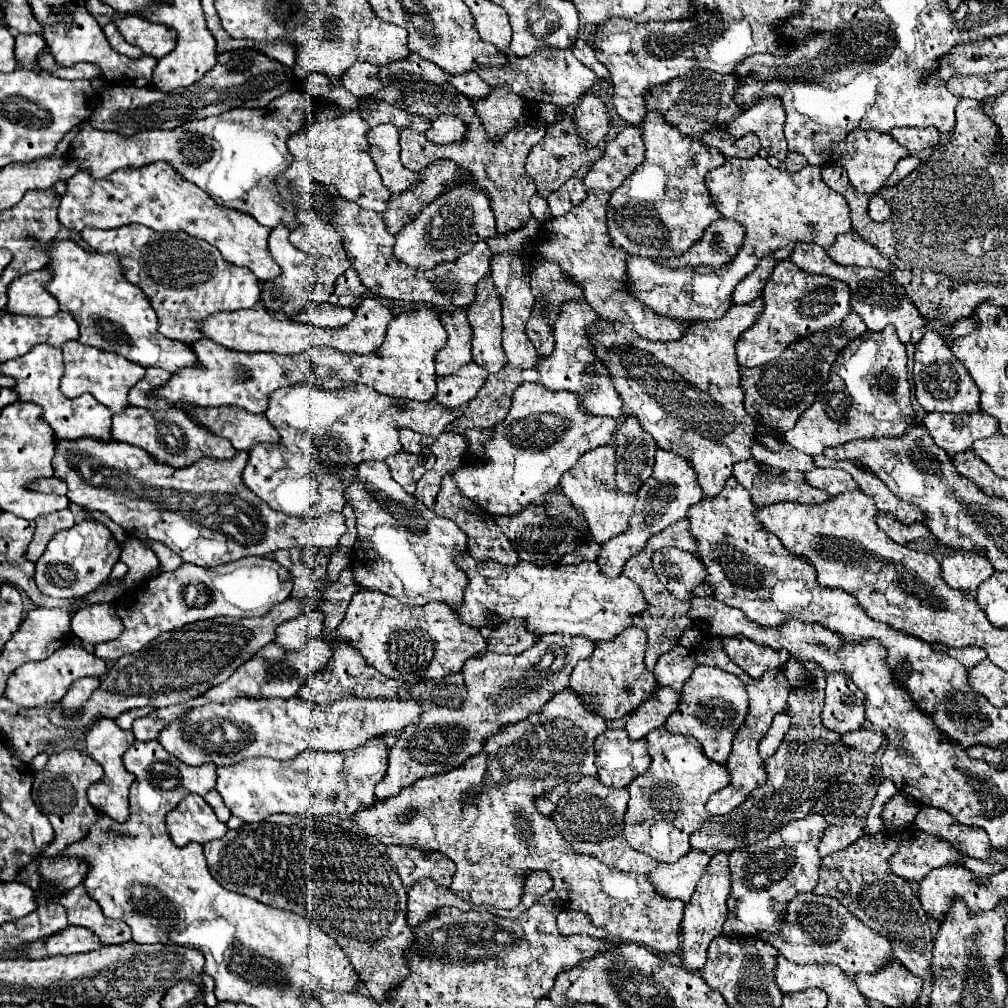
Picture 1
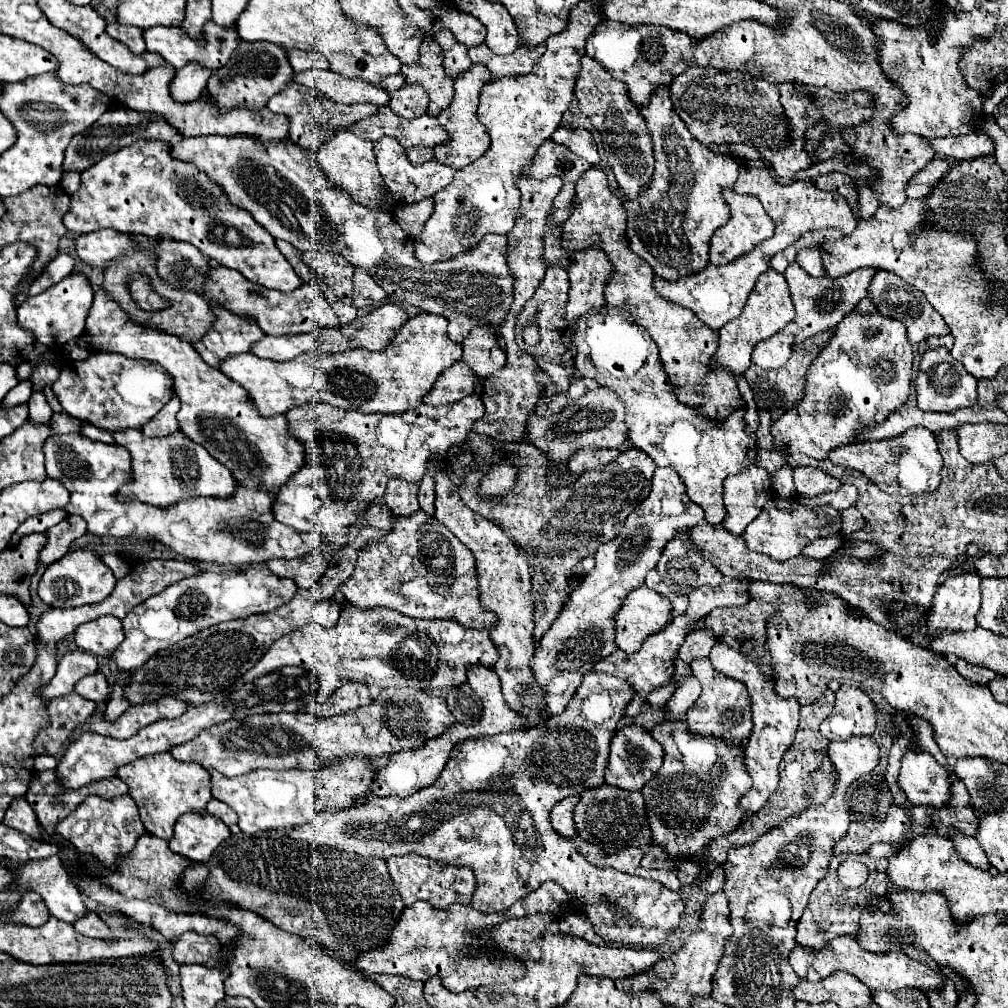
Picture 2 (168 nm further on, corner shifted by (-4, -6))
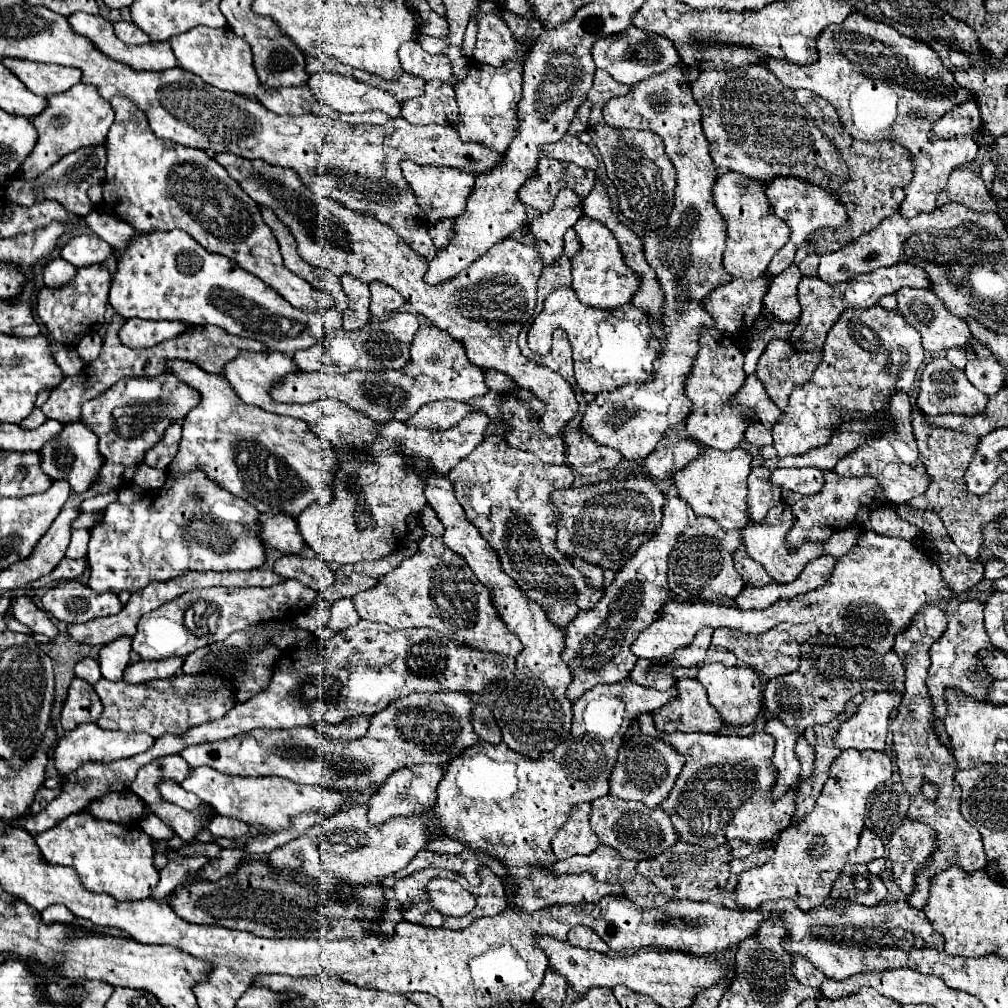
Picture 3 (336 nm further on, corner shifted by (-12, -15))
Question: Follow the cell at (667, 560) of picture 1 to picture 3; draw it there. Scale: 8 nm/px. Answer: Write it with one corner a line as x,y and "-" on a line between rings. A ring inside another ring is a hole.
699,517
695,525
687,527
669,555
669,589
675,591
677,601
735,599
743,589
743,581
733,567
731,555
741,541
739,531
721,531
709,517

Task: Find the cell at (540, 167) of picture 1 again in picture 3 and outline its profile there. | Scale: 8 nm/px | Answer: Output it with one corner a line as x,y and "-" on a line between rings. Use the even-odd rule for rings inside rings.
541,157
537,175
523,185
519,199
541,213
553,205
553,199
561,189
573,189
581,199
585,199
593,189
595,177
597,173
593,169
581,169
575,163

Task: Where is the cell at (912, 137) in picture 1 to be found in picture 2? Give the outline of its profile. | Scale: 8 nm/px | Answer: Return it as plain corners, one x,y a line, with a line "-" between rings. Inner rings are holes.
971,132
965,136
957,136
957,138
935,138
935,152
941,158
955,158
955,160
971,160
971,158
981,158
981,156
991,156
993,154
993,140
991,136
987,136
985,132

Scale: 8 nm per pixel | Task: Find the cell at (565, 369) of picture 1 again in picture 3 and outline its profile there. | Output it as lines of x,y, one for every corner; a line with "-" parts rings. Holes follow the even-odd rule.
581,215
579,221
575,223
575,231
583,245
583,249
571,259
573,289
579,297
579,301
583,305
591,305
591,307
599,307
599,309
615,309
615,307
629,303
633,293
637,291
639,277
635,275
635,271
631,271
623,263
621,251
619,251
619,245
615,241
613,233
603,223
589,219
585,215

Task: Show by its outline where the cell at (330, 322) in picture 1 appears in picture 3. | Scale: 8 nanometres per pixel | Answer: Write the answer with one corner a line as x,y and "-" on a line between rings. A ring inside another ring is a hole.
185,231
137,233
117,263
109,303
123,317
153,321
183,321
189,325
217,325
231,335
259,339
271,351
293,355
319,343
329,331
341,329
341,313
331,307
323,311
299,311
283,301
277,291
261,279
243,271
235,261
205,251

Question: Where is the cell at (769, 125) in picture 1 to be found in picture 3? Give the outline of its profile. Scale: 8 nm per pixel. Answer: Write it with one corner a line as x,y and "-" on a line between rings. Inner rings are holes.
801,89
795,95
805,105
805,109
811,113
811,117
815,119
815,125
835,143
839,157
845,161
845,165
849,169
849,181
843,187
839,187
839,191
835,195
847,207
849,221
839,229
823,229
823,231
813,233
807,239
807,243
803,245
803,251
807,251
807,255
811,255
811,253
825,255
825,253
843,249
847,243
853,243
859,235
875,229
885,217
895,215
899,211
899,203
893,201
891,189
893,187
905,187
911,181
913,165
911,165
909,151
905,151
905,147
899,145
899,143
891,143
891,141
889,143
887,141
865,143
865,141
851,139
847,135
847,131
843,131
839,117
837,117
835,109
831,107
831,103
827,103
819,95
813,95
807,89

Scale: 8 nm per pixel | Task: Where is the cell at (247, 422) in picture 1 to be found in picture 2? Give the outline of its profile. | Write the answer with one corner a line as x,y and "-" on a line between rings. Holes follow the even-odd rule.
97,290
91,312
87,316
87,330
83,338
87,338
87,342
91,342
91,348
95,348
97,352
117,352
127,358
157,362
163,368
167,368
167,372
175,378
177,398
181,400
181,410
177,412
179,430
193,442
201,444
223,466
227,466
237,484
247,488
257,488
257,490
269,490
271,494
277,494
279,488
305,464
305,444
289,434
287,418
283,414
271,418
259,416
249,394
237,382
229,380
223,372
207,366
189,342
183,342
169,334
159,334
157,330
143,330
143,326
139,328
133,322
125,322
125,320
127,318
123,310
119,310
119,306
115,306
113,302
107,302
107,298
103,298
103,292

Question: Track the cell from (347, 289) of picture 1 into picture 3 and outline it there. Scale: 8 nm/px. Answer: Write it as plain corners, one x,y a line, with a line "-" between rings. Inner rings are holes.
371,281
369,291
371,291
371,315
373,317
381,317
385,313
397,311
401,305
405,305
403,295
399,295
399,291
389,287
387,283

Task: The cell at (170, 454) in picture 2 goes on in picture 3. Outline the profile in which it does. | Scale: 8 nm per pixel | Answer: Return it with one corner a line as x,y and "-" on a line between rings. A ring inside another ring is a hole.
195,471
195,475
183,475
183,479
167,477
163,487
153,489
153,495
157,497
143,497
129,505
111,503
105,509
103,523
91,529
91,541
89,541
89,553
87,553
91,577
87,585
97,593
103,593
103,591
121,593
123,589
133,593
145,587
153,579
163,581
163,579
179,577
191,569
245,571
245,569
261,567
265,561
265,547
259,543
255,535
259,511
247,501
231,495
227,489
207,481
205,477
207,475
203,475
203,471

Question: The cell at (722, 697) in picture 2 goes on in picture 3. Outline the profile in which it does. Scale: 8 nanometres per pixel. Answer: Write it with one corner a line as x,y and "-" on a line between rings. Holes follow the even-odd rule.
711,663
699,669
697,679
707,689
709,703
717,709
723,723
731,727
745,727
755,721
757,713
761,711
761,681
751,667
725,667
721,663

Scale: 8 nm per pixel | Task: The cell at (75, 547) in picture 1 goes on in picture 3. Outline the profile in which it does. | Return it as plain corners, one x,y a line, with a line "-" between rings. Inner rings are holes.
69,579
47,589
43,595
43,607
59,621
87,623
97,617
119,613
123,603
113,591
97,595
97,591
91,591
91,587
83,585
81,581

